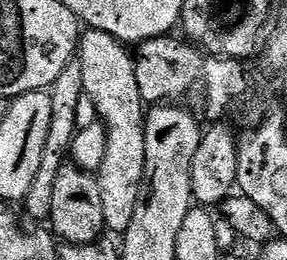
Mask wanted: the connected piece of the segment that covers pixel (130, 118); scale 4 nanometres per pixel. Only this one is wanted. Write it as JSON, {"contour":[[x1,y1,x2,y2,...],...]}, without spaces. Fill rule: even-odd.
{"contour":[[100,30,82,31,77,47,77,64,83,76,83,92,93,100,99,121,107,128,105,161,97,171,101,204,105,207,105,227,122,232,133,221,145,176,145,126,147,116,141,88,137,88,135,59,124,43]]}

